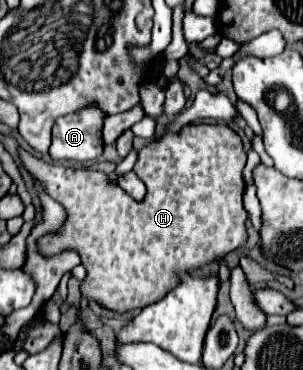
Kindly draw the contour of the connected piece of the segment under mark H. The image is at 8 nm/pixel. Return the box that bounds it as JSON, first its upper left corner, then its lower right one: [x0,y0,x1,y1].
[20,123,246,313]

